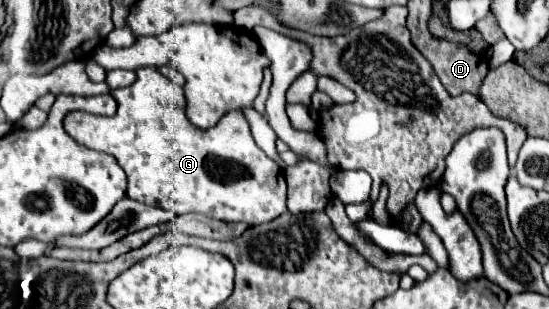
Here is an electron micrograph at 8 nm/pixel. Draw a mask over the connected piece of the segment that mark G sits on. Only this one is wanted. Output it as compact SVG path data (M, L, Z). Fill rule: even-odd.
M138 67L136 69L136 81L128 87L122 87L122 89L112 89L110 95L116 99L118 103L118 111L112 115L112 117L104 117L104 115L92 115L92 113L84 113L84 111L74 111L69 113L64 121L64 128L66 132L80 145L88 147L88 149L94 149L94 151L100 151L100 153L108 153L116 159L116 163L124 169L126 177L128 177L128 197L136 199L136 201L144 201L148 205L160 205L162 209L168 209L168 211L174 211L176 215L182 215L182 213L202 213L202 215L208 215L212 219L220 219L220 221L244 221L248 225L260 225L260 223L268 223L272 219L276 219L278 215L282 215L286 211L286 181L284 181L284 173L282 169L278 167L278 163L274 163L252 139L252 133L250 133L250 125L244 117L242 111L228 111L220 121L218 125L214 125L212 129L196 129L186 117L184 117L184 91L182 87L174 85L172 81L168 81L156 67Z

